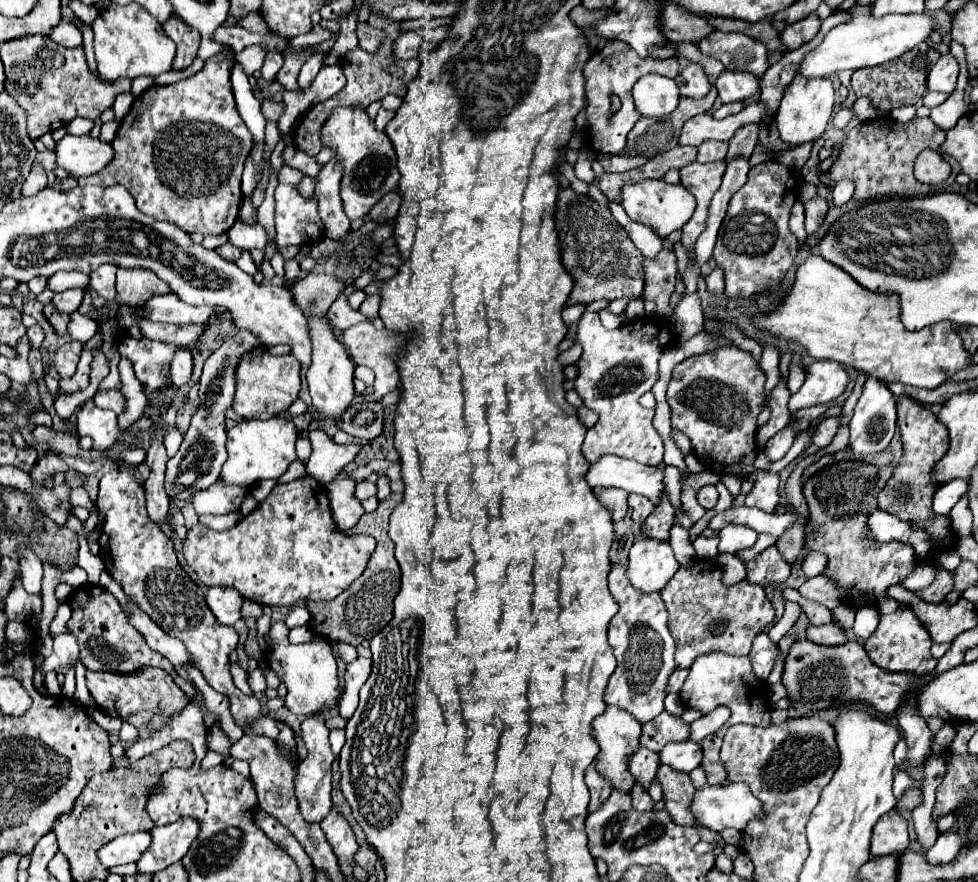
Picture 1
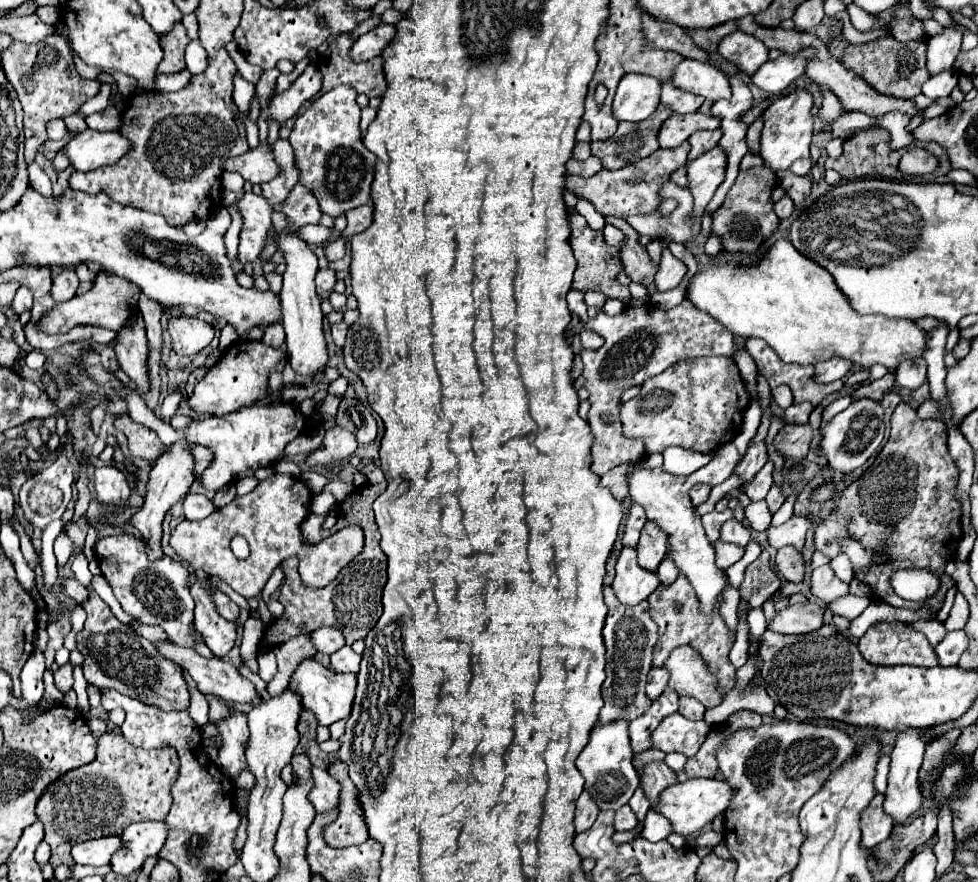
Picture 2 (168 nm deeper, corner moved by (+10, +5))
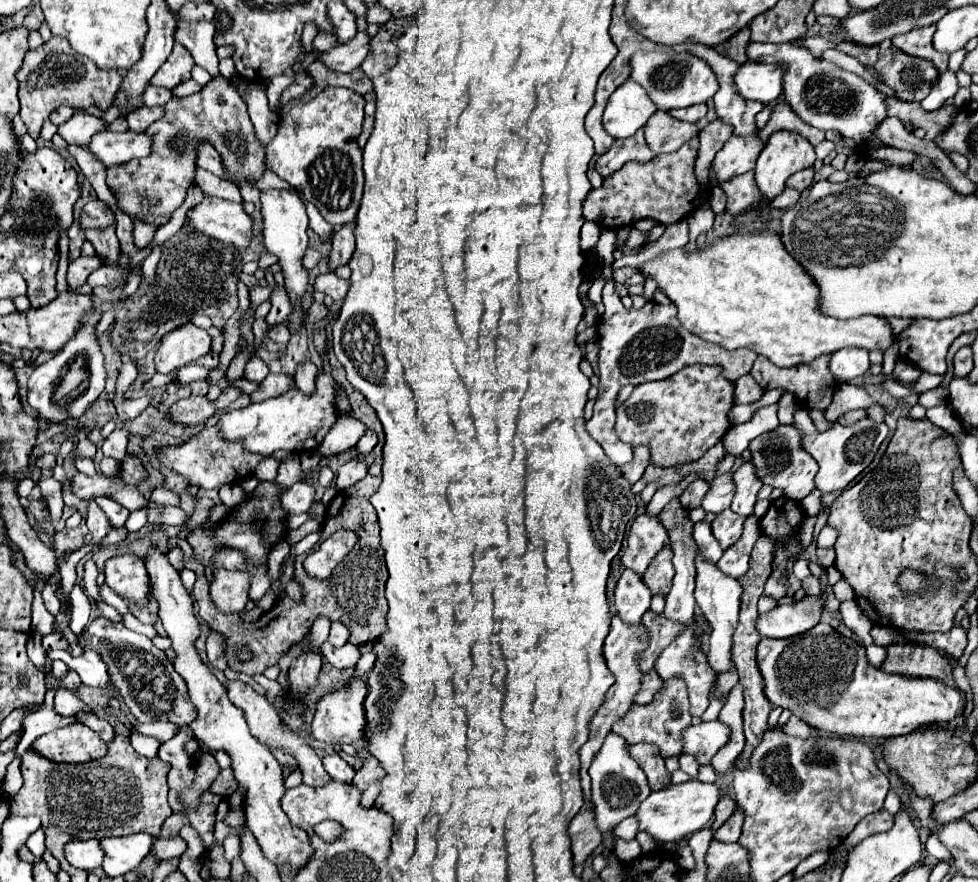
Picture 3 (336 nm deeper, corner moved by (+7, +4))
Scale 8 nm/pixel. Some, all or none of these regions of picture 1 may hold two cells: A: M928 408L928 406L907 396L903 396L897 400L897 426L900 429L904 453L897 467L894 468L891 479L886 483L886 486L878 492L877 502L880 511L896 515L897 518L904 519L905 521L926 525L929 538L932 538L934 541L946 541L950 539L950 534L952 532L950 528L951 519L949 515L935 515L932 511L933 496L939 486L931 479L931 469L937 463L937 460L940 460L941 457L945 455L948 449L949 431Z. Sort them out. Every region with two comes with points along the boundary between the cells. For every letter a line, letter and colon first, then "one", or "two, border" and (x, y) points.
A: one

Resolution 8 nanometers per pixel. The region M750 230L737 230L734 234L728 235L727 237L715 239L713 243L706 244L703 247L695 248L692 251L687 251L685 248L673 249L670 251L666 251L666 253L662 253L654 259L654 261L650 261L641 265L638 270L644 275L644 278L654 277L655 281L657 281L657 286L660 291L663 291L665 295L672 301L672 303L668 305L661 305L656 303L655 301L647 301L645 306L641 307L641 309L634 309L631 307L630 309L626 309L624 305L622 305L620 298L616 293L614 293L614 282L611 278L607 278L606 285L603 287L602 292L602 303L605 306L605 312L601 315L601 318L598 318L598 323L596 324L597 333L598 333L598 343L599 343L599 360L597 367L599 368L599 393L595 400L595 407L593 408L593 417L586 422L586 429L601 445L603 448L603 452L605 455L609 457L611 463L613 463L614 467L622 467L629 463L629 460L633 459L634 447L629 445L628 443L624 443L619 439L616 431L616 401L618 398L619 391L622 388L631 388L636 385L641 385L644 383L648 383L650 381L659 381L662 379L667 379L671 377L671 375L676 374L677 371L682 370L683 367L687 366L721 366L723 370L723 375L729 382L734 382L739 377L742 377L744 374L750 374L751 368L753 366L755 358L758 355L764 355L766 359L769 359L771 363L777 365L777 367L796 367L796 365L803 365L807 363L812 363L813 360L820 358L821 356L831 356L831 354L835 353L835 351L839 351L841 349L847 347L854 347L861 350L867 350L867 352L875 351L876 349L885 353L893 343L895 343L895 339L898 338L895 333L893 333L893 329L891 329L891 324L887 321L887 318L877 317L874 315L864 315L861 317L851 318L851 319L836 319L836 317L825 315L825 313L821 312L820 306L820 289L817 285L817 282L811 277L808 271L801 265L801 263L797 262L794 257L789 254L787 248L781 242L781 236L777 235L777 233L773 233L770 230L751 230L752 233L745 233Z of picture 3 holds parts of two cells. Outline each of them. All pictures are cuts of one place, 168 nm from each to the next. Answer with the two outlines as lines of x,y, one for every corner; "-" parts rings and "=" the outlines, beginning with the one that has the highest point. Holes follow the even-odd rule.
737,230
734,234
728,235
727,237
715,239
713,243
706,244
703,247
695,248
692,251
687,251
685,248
673,249
662,253
654,259
641,265
638,270
644,275
644,278
654,277
657,281
657,286
660,291
663,291
665,295
674,303
677,309
677,317
681,326
687,328
691,333
694,333
698,337
702,337
705,341
709,343
717,343
722,345
725,349
740,349
740,348
751,348
755,354
764,355
766,359
769,359
771,363
777,365
777,367
796,367
796,365
803,365
807,363
812,363
813,360
820,358
821,356
831,356
835,351
847,347
854,347
861,350
867,350
867,352
875,351
876,349
885,353
893,343
895,339
898,338
893,329
891,329
891,324
887,321
887,318
877,317
874,315
864,315
861,317
851,318
851,319
836,319
836,317
825,315
821,312
820,306
820,289
817,282
811,277
808,271
797,262
794,257
789,254
787,248
781,242
781,236
777,233
773,233
770,230
751,230
752,233
745,233
750,230
=
607,278
603,287
602,303
605,312
596,324
599,343
599,393
593,408
593,417
586,422
586,429
601,445
614,467
622,467
633,459
634,447
619,439
616,431
616,401
622,388
667,379
687,366
721,366
723,375
734,382
744,374
750,374
758,354
751,348
725,349
717,343
709,343
702,337
681,326
674,303
661,305
647,301
641,309
626,309
614,293
614,282

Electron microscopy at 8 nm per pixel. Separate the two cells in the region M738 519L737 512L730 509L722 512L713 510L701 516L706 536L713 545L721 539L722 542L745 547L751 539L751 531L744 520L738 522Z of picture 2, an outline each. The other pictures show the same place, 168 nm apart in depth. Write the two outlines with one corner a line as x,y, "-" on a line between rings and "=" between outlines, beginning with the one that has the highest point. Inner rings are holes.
730,509
722,512
713,510
713,512
701,516
702,525
709,542
715,545
715,542
721,539
720,529
722,524
724,524
724,522
726,522
726,520
728,520
730,517
735,516
737,516
737,512
=
738,516
730,517
720,529
721,540
729,544
735,544
745,547
751,539
751,531
747,528
746,522
740,519
738,522

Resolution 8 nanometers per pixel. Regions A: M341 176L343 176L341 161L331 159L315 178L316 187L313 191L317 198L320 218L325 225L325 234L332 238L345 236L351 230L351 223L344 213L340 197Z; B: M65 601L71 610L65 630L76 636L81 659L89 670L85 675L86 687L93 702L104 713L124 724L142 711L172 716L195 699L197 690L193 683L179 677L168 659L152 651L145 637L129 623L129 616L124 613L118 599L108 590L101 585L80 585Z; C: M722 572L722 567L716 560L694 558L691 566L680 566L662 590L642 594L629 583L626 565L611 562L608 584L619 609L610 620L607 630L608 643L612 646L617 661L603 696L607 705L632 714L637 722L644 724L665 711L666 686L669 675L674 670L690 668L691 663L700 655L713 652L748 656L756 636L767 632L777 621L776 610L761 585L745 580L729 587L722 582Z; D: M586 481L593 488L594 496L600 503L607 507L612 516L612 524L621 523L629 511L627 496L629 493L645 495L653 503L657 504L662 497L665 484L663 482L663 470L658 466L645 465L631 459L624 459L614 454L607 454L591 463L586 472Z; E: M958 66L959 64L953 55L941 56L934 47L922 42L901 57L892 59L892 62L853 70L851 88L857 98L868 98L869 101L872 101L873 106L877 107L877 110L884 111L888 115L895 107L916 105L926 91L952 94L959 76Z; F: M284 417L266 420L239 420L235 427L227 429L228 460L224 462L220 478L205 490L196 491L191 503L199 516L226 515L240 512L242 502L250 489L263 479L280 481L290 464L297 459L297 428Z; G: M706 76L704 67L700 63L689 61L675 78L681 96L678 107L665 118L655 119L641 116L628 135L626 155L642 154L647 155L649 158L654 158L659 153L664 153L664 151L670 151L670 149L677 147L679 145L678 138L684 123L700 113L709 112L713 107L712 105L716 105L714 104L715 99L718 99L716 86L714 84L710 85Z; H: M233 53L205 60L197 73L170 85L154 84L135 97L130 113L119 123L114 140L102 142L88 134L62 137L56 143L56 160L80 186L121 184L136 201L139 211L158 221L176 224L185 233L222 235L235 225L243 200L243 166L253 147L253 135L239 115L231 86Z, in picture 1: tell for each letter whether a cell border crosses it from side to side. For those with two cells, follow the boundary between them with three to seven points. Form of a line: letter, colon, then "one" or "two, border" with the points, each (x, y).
A: one
B: two, border (89, 670), (130, 673), (137, 671), (145, 665), (161, 667), (191, 700)
C: two, border (661, 590), (660, 597), (668, 614), (666, 625), (674, 641), (674, 664), (677, 668)
D: two, border (593, 488), (598, 485), (616, 487), (628, 493)
E: two, border (941, 56), (927, 72), (925, 78), (925, 88), (927, 90)
F: two, border (220, 478), (237, 485), (245, 485), (249, 489)
G: two, border (710, 85), (708, 92), (702, 97), (681, 96)
H: two, border (111, 142), (113, 157), (107, 164), (98, 172), (81, 177), (78, 180)

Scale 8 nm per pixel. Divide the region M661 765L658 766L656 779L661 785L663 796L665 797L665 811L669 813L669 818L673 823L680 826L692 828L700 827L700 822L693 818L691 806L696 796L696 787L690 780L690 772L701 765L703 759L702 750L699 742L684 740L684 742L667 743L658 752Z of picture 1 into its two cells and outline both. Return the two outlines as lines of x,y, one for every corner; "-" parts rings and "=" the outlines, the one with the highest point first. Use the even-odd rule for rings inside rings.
689,740
667,743
658,752
658,755
661,764
689,774
693,769
701,765
701,759
703,759
700,743
=
665,764
658,766
655,777
661,785
665,797
665,811
673,823
692,828
700,827
700,822
693,818
691,806
696,796
696,787
690,780
689,773
676,771

